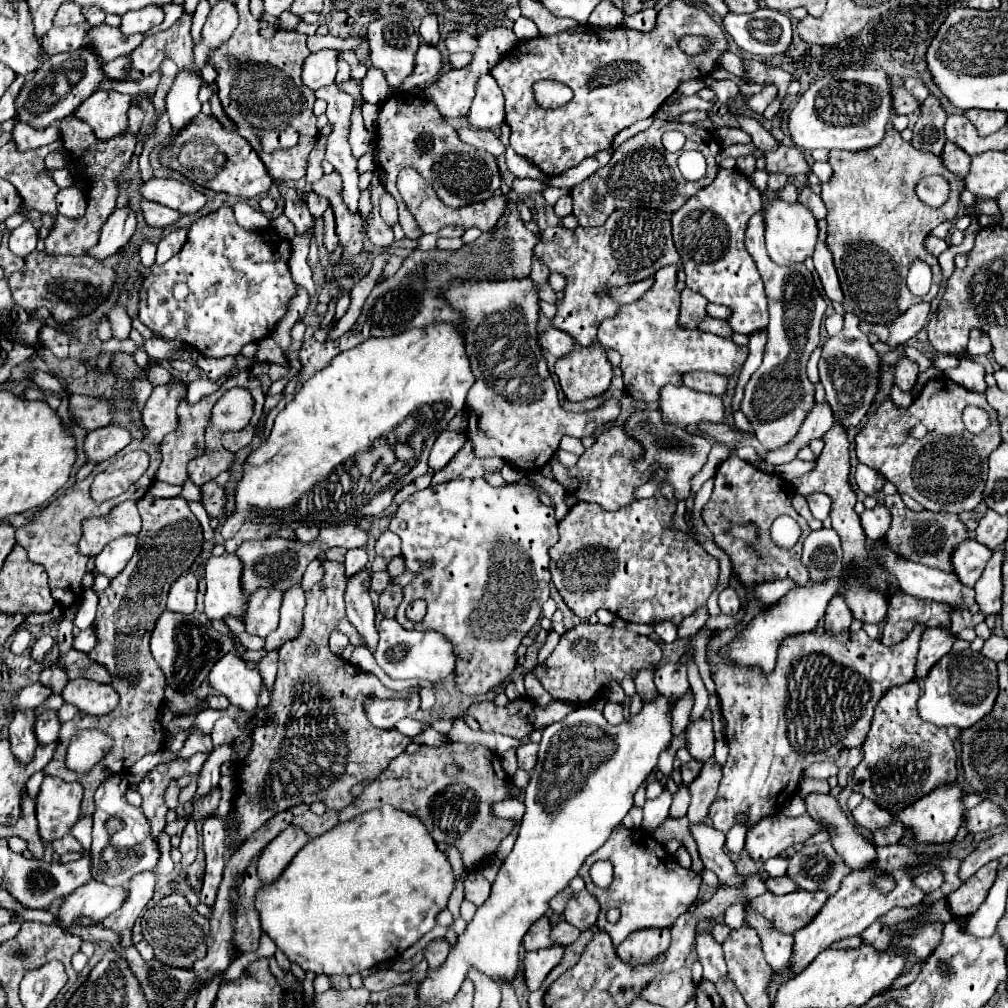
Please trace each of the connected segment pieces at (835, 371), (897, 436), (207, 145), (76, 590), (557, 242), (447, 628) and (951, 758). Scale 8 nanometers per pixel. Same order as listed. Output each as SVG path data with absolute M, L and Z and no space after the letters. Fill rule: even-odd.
M854 313L844 315L844 329L840 335L830 337L822 347L822 357L818 361L820 381L826 389L826 401L830 403L836 421L846 429L860 427L860 419L868 413L868 407L874 401L878 385L878 355L870 347L868 337L860 331L860 317Z
M940 375L936 381L928 381L924 389L916 395L912 405L908 407L896 407L894 401L888 397L880 403L876 413L866 421L866 425L858 431L856 435L856 455L858 461L876 469L882 473L888 481L892 481L900 493L910 495L918 503L924 505L928 511L948 511L948 513L962 513L962 511L972 511L980 501L982 501L982 491L984 491L984 479L988 473L988 455L1000 445L1000 423L998 423L998 413L988 405L984 393L974 393L964 389L962 385L950 381L948 377ZM968 405L984 407L992 415L992 425L980 433L974 435L964 429L962 423L962 411ZM924 423L928 427L928 433L924 439L910 439L910 427Z
M198 113L160 153L162 167L168 167L172 171L178 171L192 183L212 189L212 191L224 191L228 195L250 199L266 193L272 185L272 179L268 177L268 171L264 169L264 163L260 161L258 153L250 147L250 143L240 137L234 131L228 131L216 121L212 115Z
M113 457L98 464L96 469L82 481L76 483L74 487L70 487L64 495L60 495L58 499L54 499L46 509L42 509L40 513L34 515L34 521L30 525L24 525L16 531L16 541L18 545L22 545L28 551L30 561L40 563L46 567L46 573L50 577L50 589L52 589L52 597L56 599L56 603L60 603L62 607L74 605L78 599L82 599L84 589L80 585L80 579L86 571L86 563L88 557L78 553L78 541L80 541L80 523L88 517L104 517L106 513L110 513L120 501L124 501L128 495L122 495L118 499L106 501L106 503L94 503L90 499L90 485L92 479L98 473L106 470L113 462Z
M616 209L600 227L548 227L534 249L550 271L562 273L566 279L564 299L552 325L574 337L580 347L596 341L600 321L616 317L620 305L608 295L612 287L642 281L660 267L680 263L680 255L672 241L670 217L656 209Z
M454 479L416 491L398 505L398 511L390 521L390 531L400 535L406 571L416 573L416 577L402 589L404 599L398 605L396 621L404 629L436 629L452 643L456 657L454 687L460 693L470 697L492 693L500 689L514 671L522 637L538 623L540 609L550 597L548 551L558 541L556 525L554 507L544 505L538 499L536 487L524 481L492 487L484 479ZM400 523L406 523L406 529L400 529ZM426 561L430 561L430 567L422 571ZM416 599L424 599L428 605L422 623L412 623L404 615L406 605Z
M916 681L892 687L878 701L872 727L862 745L864 759L854 771L854 791L874 801L890 813L898 813L918 801L926 793L942 785L952 785L958 775L954 743L960 729L936 727L922 721L916 713L916 701L920 699L920 687Z

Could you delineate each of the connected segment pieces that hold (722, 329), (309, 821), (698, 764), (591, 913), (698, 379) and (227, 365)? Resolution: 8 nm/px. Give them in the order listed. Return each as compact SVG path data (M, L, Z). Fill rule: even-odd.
M704 317L702 323L698 325L700 331L708 331L708 333L716 333L720 337L730 337L732 329L724 319L712 319L712 317Z
M328 809L324 815L316 815L316 813L312 813L312 811L306 811L304 815L294 817L292 823L294 823L294 825L300 825L300 827L306 829L312 837L316 837L316 835L322 835L324 831L332 829L332 827L338 823L338 813L336 813L336 811L330 811L330 809Z
M690 759L688 763L684 763L684 765L682 765L682 781L684 781L684 785L692 783L692 781L698 777L700 769L702 769L702 761Z
M582 889L572 895L572 901L568 901L564 909L564 919L578 927L580 931L586 931L590 925L596 923L598 909L600 909L598 901L586 889Z
M696 371L696 373L686 373L682 377L682 385L702 391L702 393L712 393L712 395L722 395L726 391L726 377L716 375L716 373L706 373L706 371Z
M198 357L198 367L206 373L208 379L218 381L232 373L236 369L236 357L224 357L224 359L210 359L210 357Z

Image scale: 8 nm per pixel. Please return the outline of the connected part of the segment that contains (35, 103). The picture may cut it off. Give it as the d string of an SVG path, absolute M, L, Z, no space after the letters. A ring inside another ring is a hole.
M80 47L76 51L46 57L44 63L34 71L34 75L30 79L26 79L26 83L22 85L22 89L14 101L14 105L16 105L14 119L28 123L30 127L42 131L48 125L54 125L54 123L62 121L64 117L72 115L76 111L76 107L96 91L96 87L102 83L102 79L104 79L102 65L88 47Z

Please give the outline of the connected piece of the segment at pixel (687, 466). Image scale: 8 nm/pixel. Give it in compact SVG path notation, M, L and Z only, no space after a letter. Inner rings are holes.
M650 407L650 409L642 411L642 413L636 413L632 419L628 419L624 423L624 429L634 439L638 439L638 443L646 449L644 459L636 463L636 469L638 471L646 471L652 465L652 477L654 477L656 469L666 467L668 469L668 475L662 481L662 485L666 485L666 483L672 483L674 485L674 489L676 489L676 501L688 499L690 497L690 477L694 473L698 473L702 469L702 465L706 463L706 457L710 453L710 443L704 437L700 437L700 435L688 433L686 429L664 425L660 421L658 409L654 409L654 407Z

